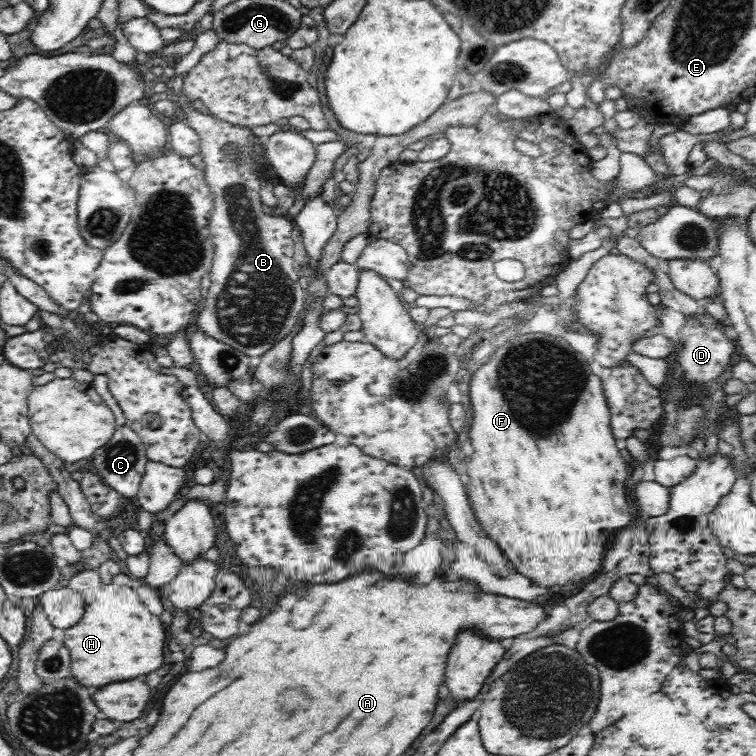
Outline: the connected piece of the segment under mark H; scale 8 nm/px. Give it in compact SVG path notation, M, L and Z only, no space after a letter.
M102 583L100 586L94 587L93 589L83 591L82 595L84 599L85 613L82 615L82 618L74 624L74 626L63 629L63 642L69 648L73 677L77 680L77 682L95 689L100 688L100 686L106 686L106 684L112 684L112 682L120 682L120 679L135 679L140 675L148 675L162 666L164 660L162 652L164 652L164 642L166 642L166 631L164 630L164 625L160 617L152 614L152 612L150 612L150 610L148 610L148 608L144 605L140 596L136 593L136 588L130 587L130 585L126 584Z

